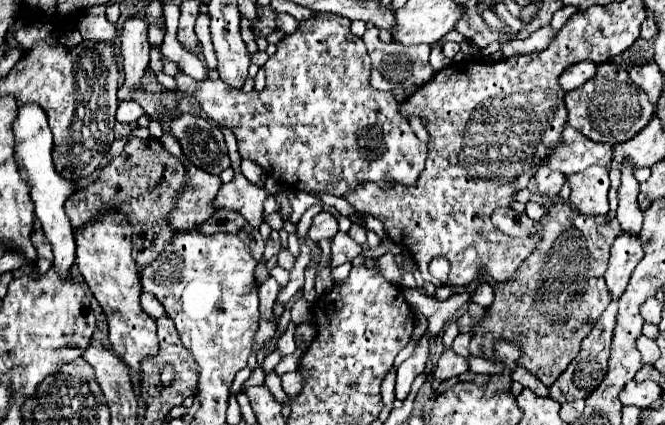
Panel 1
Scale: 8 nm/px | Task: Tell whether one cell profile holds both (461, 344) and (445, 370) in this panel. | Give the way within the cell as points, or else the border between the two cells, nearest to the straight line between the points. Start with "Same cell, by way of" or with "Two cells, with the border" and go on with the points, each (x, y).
Two cells, with the border (452, 348), (452, 351), (454, 351), (456, 355), (468, 359)

